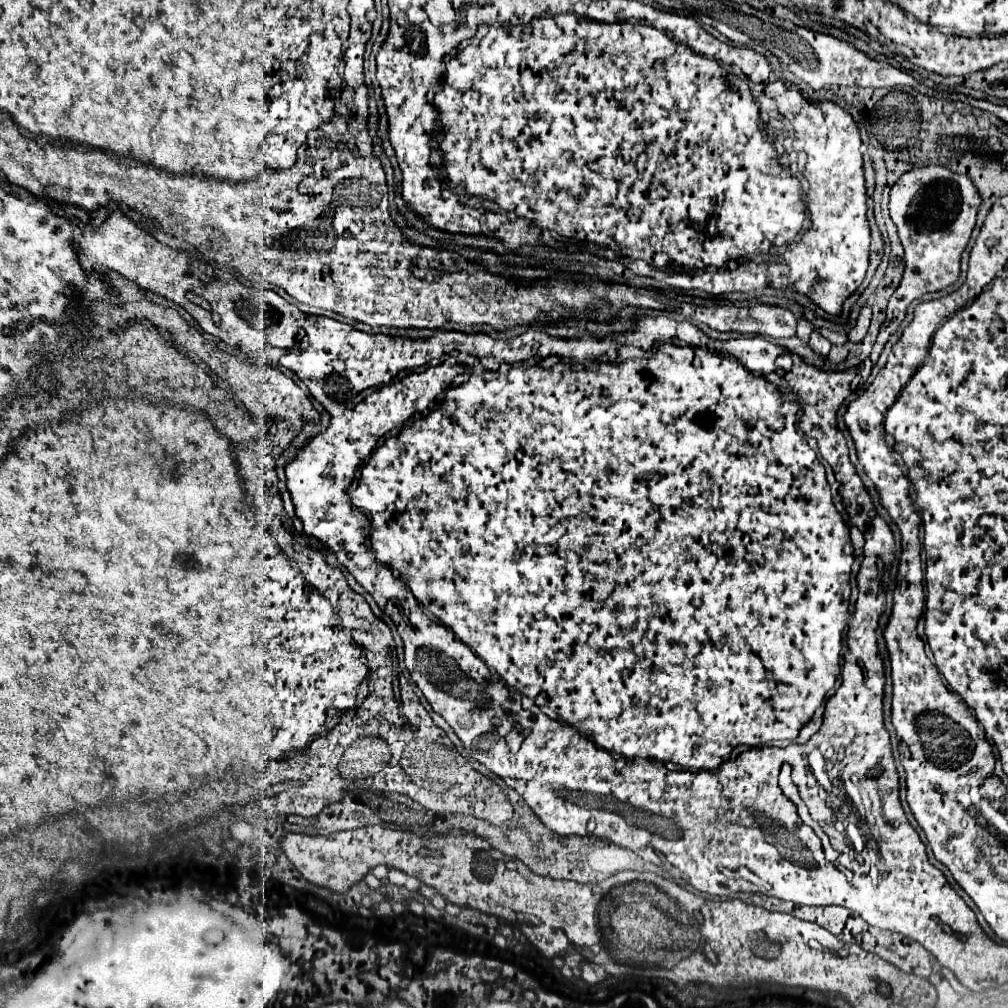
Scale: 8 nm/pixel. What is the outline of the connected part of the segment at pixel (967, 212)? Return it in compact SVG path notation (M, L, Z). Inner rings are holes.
M942 165L910 169L894 183L890 193L890 217L898 227L900 241L906 251L906 269L894 297L888 302L886 320L880 327L869 357L873 363L877 362L884 345L904 320L908 306L915 299L922 293L940 291L960 277L960 255L976 225L980 203L982 197L972 179L964 173L952 173Z

